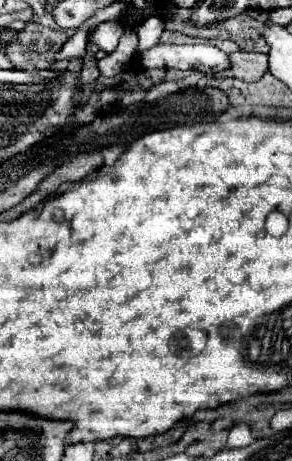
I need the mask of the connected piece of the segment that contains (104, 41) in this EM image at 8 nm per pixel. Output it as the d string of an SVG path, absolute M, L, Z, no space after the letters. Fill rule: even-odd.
M102 22L98 28L92 30L90 40L98 46L98 50L104 50L110 54L118 46L122 32L124 32L124 28L118 22Z

